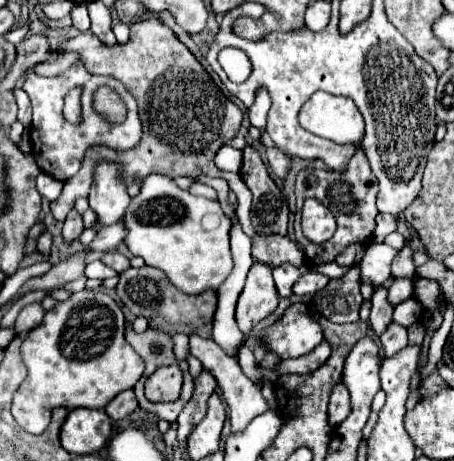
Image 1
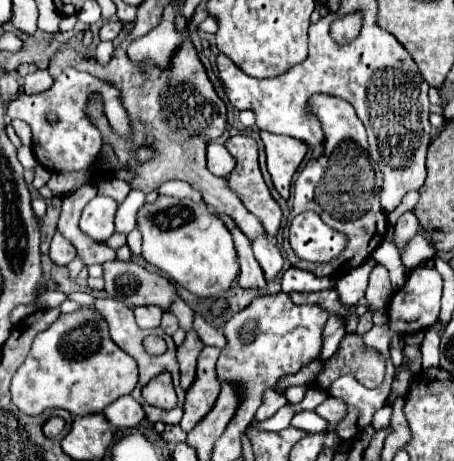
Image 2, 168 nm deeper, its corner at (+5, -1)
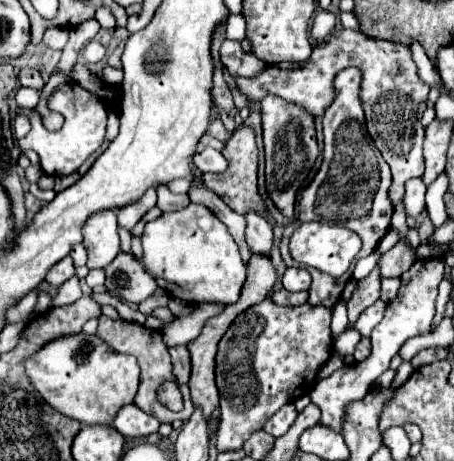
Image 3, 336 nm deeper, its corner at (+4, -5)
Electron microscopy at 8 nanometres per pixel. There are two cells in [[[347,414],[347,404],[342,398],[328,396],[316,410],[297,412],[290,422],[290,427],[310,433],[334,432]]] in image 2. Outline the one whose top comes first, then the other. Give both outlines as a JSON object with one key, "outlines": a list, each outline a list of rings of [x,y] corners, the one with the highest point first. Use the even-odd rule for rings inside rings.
{"outlines":[[[[328,396],[314,411],[320,418],[326,419],[326,431],[329,432],[334,432],[348,414],[345,401],[342,398],[334,398],[333,396]]],[[[304,410],[294,415],[290,427],[310,433],[320,433],[326,431],[326,419],[320,418],[315,411]]]]}

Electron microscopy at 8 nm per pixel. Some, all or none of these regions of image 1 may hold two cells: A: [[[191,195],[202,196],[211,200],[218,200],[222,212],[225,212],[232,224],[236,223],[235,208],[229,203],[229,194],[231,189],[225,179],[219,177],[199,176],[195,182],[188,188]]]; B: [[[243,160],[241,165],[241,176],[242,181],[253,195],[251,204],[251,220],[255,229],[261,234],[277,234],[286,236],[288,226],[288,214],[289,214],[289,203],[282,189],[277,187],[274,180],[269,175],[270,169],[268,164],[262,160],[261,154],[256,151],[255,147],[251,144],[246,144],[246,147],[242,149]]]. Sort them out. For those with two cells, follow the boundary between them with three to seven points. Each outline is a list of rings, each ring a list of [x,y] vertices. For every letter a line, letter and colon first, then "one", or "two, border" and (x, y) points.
A: two, border (197, 180), (209, 184), (215, 190), (217, 199)
B: one

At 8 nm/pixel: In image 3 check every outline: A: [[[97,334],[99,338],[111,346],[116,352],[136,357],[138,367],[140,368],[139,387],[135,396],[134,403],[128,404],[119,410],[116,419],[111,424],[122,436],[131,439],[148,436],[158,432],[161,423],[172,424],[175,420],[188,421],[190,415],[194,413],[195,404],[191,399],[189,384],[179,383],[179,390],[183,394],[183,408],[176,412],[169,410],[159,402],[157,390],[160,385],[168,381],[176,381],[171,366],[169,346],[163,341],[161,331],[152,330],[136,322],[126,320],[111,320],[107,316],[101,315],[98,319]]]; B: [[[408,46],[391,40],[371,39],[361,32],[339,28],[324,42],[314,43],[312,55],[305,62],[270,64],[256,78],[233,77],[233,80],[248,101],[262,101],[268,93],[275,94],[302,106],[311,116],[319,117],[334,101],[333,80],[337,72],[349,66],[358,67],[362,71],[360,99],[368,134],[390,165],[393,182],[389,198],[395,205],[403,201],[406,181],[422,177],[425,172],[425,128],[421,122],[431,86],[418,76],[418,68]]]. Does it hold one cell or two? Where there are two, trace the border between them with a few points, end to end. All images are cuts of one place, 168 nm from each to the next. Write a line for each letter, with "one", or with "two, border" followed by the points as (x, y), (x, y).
A: two, border (132, 403), (135, 403), (144, 411), (153, 414), (161, 422)
B: one

